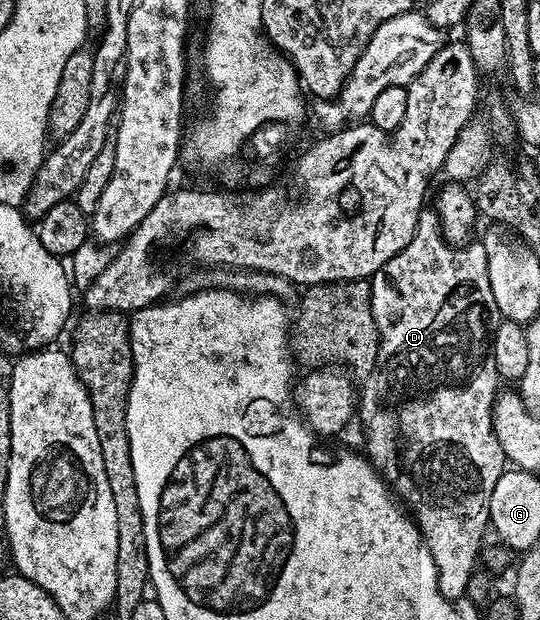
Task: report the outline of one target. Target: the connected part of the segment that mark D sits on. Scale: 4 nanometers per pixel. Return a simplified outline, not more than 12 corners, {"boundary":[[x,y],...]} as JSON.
{"boundary":[[480,241],[372,274],[367,458],[463,599],[506,470]]}

